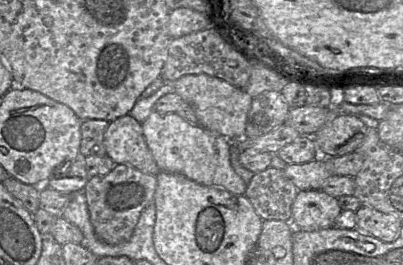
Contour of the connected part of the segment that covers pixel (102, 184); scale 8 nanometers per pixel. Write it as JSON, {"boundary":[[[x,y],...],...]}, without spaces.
{"boundary":[[[116,164],[106,175],[91,177],[85,185],[83,192],[87,200],[90,221],[96,237],[109,245],[117,245],[129,240],[139,220],[141,212],[150,202],[154,202],[153,199],[156,185],[156,176],[143,173],[131,165],[126,164]]]}

